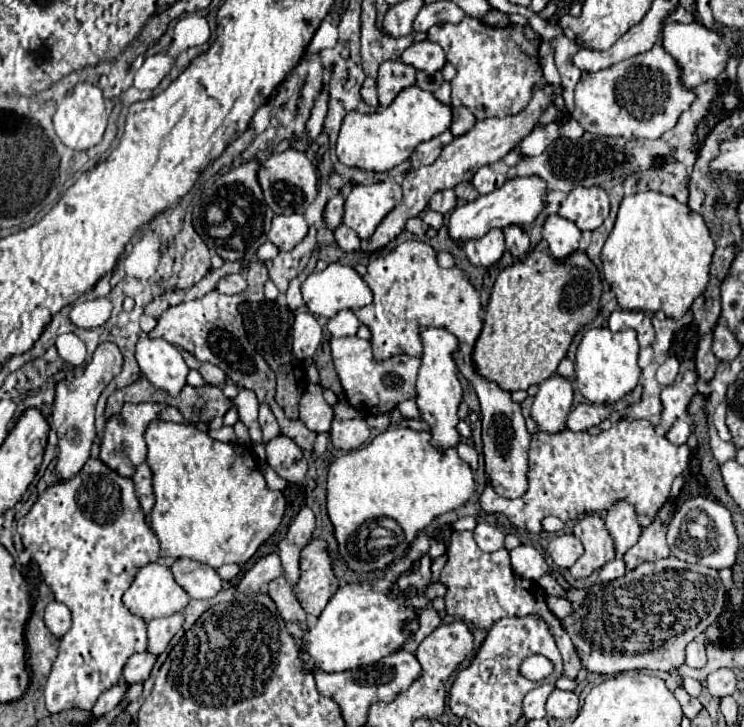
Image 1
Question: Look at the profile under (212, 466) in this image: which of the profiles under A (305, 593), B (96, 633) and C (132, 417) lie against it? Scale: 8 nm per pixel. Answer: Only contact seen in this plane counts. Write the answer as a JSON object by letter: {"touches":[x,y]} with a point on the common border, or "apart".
{"A":"apart","B":{"touches":[157,538]},"C":{"touches":[147,427]}}

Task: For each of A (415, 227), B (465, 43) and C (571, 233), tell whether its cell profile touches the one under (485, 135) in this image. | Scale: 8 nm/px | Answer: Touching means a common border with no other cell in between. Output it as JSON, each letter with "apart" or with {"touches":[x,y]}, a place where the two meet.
{"A":{"touches":[408,219]},"B":{"touches":[514,113]},"C":"apart"}

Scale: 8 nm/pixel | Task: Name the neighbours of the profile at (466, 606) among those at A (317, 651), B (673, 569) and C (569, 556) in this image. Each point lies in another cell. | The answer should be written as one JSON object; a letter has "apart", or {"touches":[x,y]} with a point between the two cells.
{"A":{"touches":[444,586]},"B":{"touches":[571,642]},"C":"apart"}

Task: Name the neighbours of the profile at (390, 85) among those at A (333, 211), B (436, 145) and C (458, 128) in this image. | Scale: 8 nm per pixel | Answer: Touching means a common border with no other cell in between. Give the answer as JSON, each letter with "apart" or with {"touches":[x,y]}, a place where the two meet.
{"A":"apart","B":"apart","C":"apart"}

